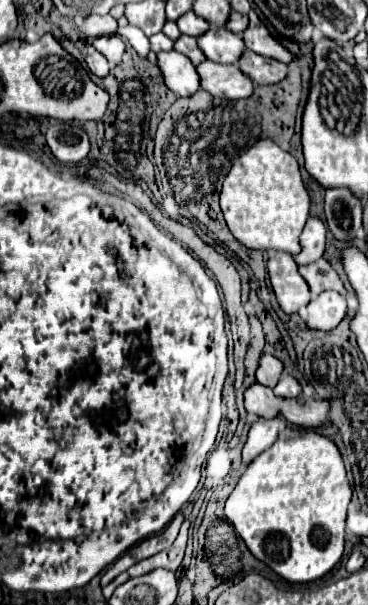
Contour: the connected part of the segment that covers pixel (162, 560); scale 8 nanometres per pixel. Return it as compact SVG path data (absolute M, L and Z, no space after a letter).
M188 524L186 526L182 526L182 530L180 530L180 534L178 534L178 538L176 538L176 542L168 548L168 550L164 550L164 552L160 552L160 554L154 554L152 558L146 558L144 562L136 562L136 566L132 566L130 570L128 570L128 576L130 578L136 578L136 576L142 576L142 574L148 574L148 572L152 572L154 568L166 568L166 570L178 570L180 568L180 564L182 564L182 558L184 558L184 550L186 550L186 540L188 540Z

